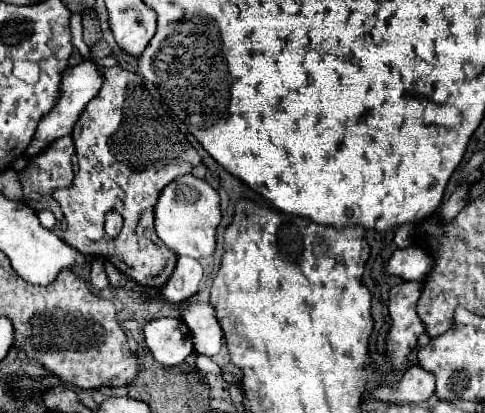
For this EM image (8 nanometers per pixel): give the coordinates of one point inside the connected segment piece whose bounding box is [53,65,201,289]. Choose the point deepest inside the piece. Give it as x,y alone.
128,147

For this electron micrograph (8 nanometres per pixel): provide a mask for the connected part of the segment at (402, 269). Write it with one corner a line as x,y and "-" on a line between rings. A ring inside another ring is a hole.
421,245
397,249
385,267
385,273
397,275
405,281
423,281
433,269
433,257

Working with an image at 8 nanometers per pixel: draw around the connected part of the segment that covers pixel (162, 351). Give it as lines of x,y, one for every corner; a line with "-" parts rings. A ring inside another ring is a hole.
177,317
153,319
145,325
145,341
157,363
165,367
181,365
193,351
191,331

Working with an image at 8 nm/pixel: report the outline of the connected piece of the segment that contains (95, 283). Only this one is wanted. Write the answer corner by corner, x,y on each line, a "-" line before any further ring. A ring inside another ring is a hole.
95,259
93,261
93,267
91,267
91,287
101,291
109,285
107,277
105,277
105,267
103,267
103,261
101,259

